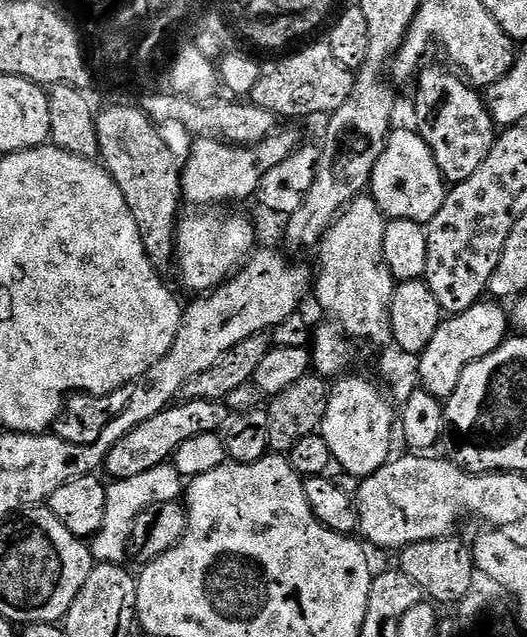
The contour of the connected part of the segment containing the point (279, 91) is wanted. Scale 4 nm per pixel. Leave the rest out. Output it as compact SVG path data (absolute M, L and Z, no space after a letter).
M319 41L260 74L257 85L253 85L250 102L273 113L280 120L303 119L306 115L330 116L332 111L341 109L355 88L356 72L345 69L333 57L333 49L326 41Z

